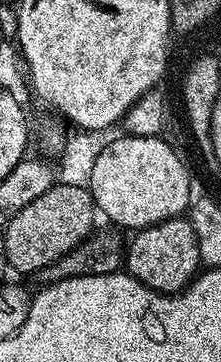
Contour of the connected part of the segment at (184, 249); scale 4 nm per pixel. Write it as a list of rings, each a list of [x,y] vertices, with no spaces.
[[[185,216],[173,217],[137,230],[124,249],[124,269],[157,293],[181,293],[199,272],[196,231]]]

